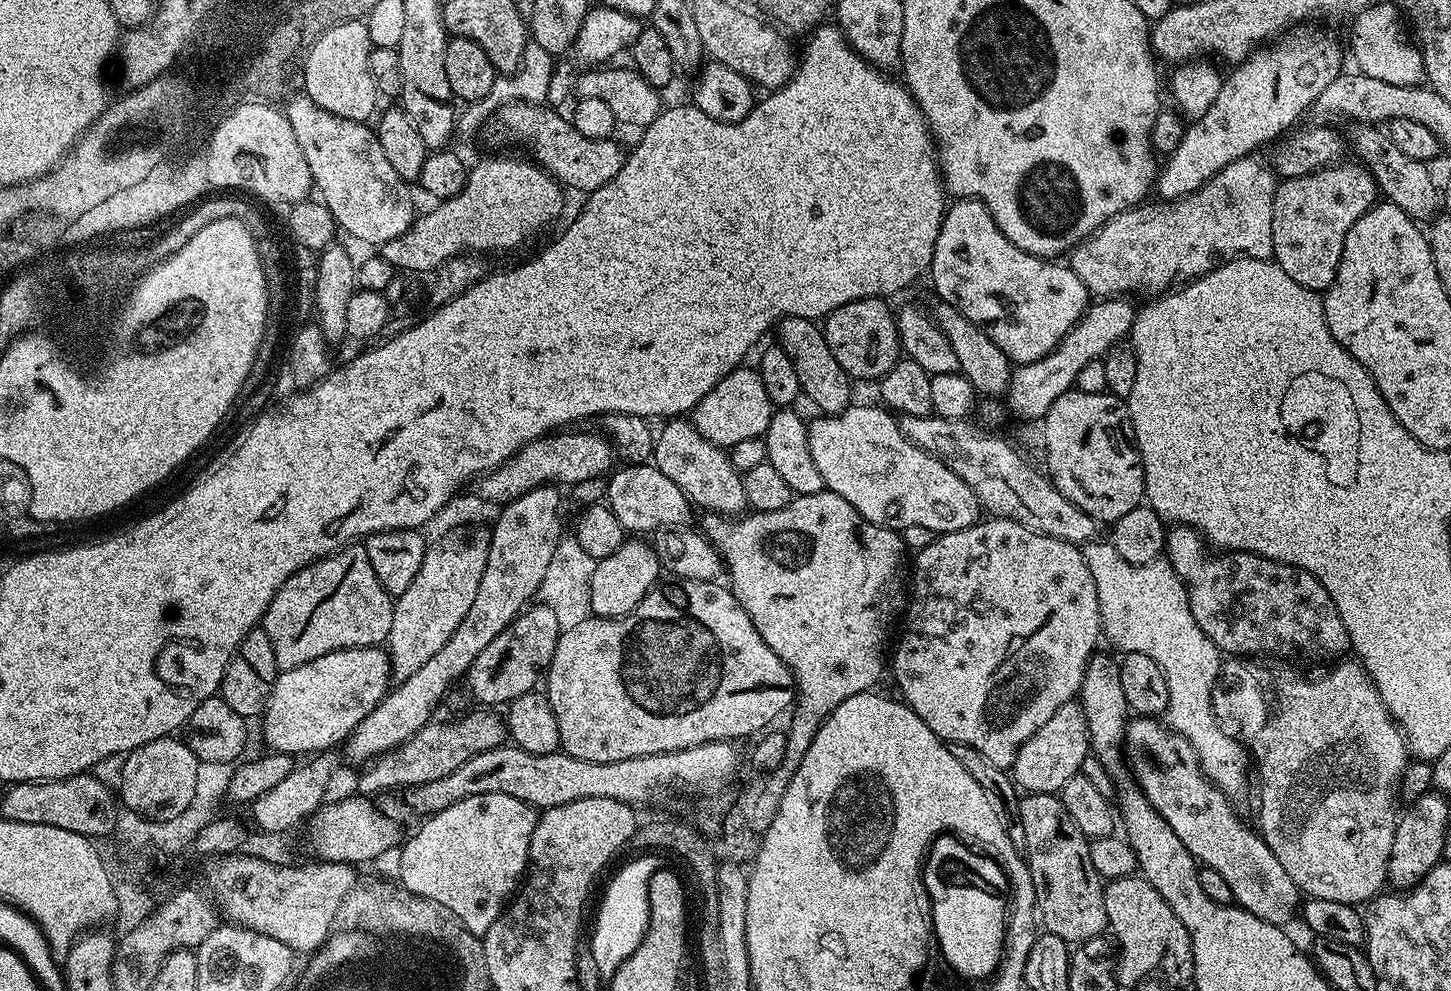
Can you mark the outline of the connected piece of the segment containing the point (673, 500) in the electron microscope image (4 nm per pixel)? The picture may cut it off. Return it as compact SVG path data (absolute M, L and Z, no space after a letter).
M655 463L624 464L617 467L607 481L607 506L614 518L618 518L625 533L655 534L661 530L680 530L691 525L688 523L694 513L692 501L678 486L674 486L674 482L670 482L670 478L666 478L666 474L662 474L662 470L656 468Z

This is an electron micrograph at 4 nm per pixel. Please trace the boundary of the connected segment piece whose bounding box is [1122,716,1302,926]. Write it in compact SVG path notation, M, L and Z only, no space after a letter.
M1150 716L1129 719L1124 729L1122 755L1150 806L1166 818L1170 830L1178 834L1182 846L1186 846L1201 865L1218 870L1218 874L1226 878L1233 901L1239 907L1277 926L1288 926L1295 916L1297 919L1302 904L1300 889L1290 874L1282 870L1282 862L1274 858L1274 850L1266 846L1259 831L1252 826L1247 828L1240 821L1228 801L1231 799L1205 776L1190 742L1186 742L1182 734Z

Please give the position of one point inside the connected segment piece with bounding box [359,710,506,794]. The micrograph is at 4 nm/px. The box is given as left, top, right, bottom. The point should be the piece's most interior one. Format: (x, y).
(438, 748)

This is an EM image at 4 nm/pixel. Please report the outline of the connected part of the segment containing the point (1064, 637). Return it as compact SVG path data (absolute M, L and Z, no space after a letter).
M984 518L975 524L971 524L966 530L958 530L957 532L946 532L937 535L933 539L930 546L919 549L915 553L916 569L910 572L910 599L906 604L906 615L904 620L904 637L896 644L896 653L890 656L890 672L896 675L896 684L900 687L899 695L902 697L903 703L914 710L914 714L918 714L918 718L922 718L922 722L926 722L926 726L930 726L930 730L934 730L934 734L939 740L948 744L965 744L974 750L978 750L978 754L982 754L982 758L986 758L986 762L990 762L994 766L1008 770L1011 769L1014 758L1018 754L1020 747L1026 742L1026 738L1030 738L1030 734L1034 734L1034 730L1038 730L1042 726L1046 726L1046 722L1050 722L1050 718L1054 718L1054 714L1058 710L1058 706L1069 703L1079 693L1082 686L1082 678L1086 674L1086 666L1091 662L1094 653L1097 651L1096 643L1102 640L1102 625L1100 622L1100 607L1098 606L1098 589L1094 586L1094 578L1090 574L1090 566L1086 566L1083 551L1077 545L1059 540L1058 538L1050 538L1043 536L1040 532L1030 530L1026 526L1022 526L1013 520L1002 520L999 518Z

